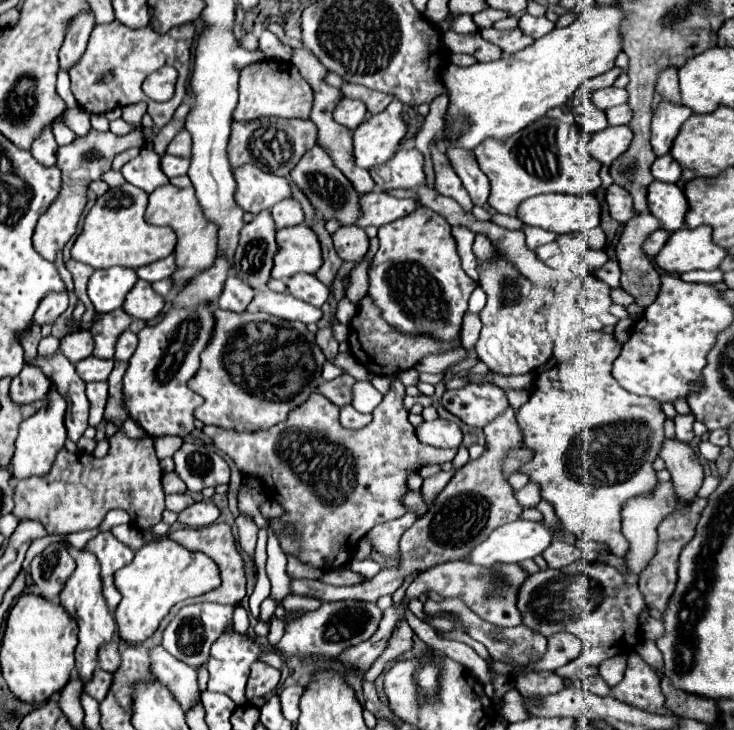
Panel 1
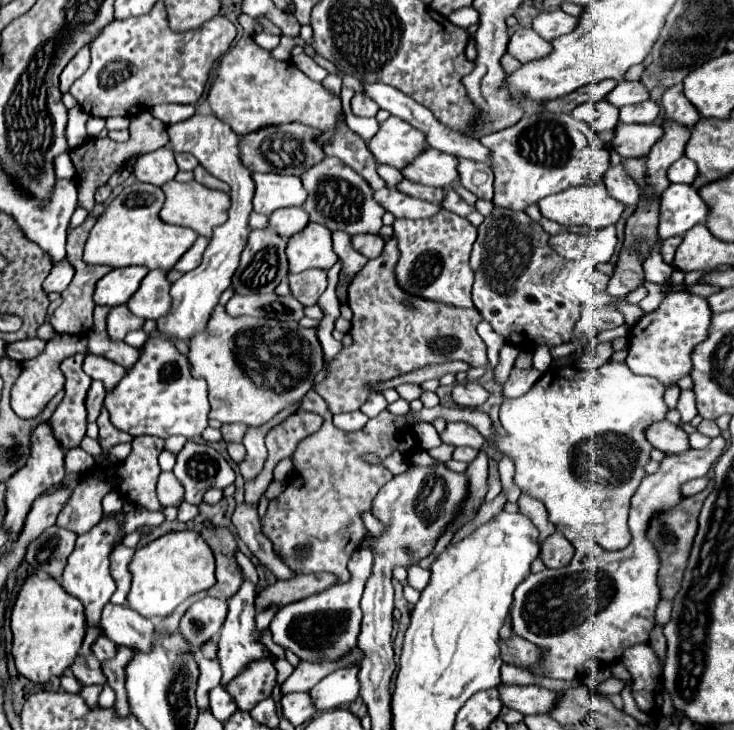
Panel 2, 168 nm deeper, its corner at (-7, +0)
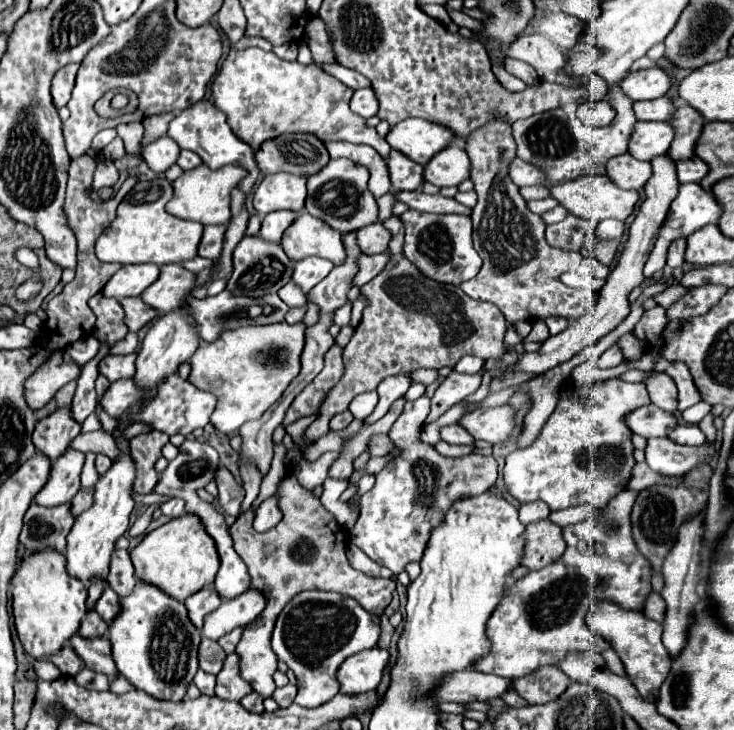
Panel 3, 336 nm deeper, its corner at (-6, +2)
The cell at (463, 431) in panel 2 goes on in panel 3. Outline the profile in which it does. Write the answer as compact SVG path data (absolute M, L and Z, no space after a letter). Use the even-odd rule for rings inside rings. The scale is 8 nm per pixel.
M510 404L494 406L494 408L478 408L466 414L460 424L476 438L486 440L490 444L506 442L514 432L516 410Z

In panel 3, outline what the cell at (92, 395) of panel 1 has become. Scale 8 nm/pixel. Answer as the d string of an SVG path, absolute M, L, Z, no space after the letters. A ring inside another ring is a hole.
M102 342L100 344L100 350L98 354L84 364L82 368L82 376L78 378L78 388L76 388L76 394L72 398L72 404L70 404L70 414L72 418L82 424L96 408L96 390L94 390L94 380L98 376L98 362L108 354L108 346Z

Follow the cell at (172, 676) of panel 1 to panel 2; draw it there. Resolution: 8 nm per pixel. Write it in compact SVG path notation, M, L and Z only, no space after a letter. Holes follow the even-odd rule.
M107 604L103 608L103 630L105 636L111 638L117 646L127 646L137 652L151 652L155 642L155 626L149 618L139 616L135 610L131 610L127 604L115 606Z

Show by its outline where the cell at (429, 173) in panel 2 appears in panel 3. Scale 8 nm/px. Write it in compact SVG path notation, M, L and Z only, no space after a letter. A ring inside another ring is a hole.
M450 144L446 150L438 152L424 166L424 178L438 188L458 186L468 178L468 174L470 174L468 154L456 144Z

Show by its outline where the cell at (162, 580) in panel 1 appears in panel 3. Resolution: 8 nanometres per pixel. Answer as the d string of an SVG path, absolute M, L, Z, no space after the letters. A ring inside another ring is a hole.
M188 512L148 532L144 540L130 552L130 556L138 578L154 582L158 588L166 590L166 594L178 598L180 602L184 602L190 594L198 592L200 588L212 586L220 568L218 550L212 536L206 532L200 518Z

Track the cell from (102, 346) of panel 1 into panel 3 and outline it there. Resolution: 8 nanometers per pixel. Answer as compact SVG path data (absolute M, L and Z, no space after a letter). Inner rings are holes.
M122 298L122 308L126 312L126 326L132 332L138 332L146 322L158 318L162 312L150 308L142 302L142 298Z

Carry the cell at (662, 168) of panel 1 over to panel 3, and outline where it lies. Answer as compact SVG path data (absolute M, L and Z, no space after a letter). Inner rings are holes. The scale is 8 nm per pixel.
M698 156L686 160L686 162L678 162L678 180L680 184L684 182L700 182L706 174L708 174L708 164L702 162Z

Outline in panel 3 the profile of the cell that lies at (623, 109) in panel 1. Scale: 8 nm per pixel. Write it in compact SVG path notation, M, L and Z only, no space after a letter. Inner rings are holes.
M662 96L658 100L634 102L634 112L638 120L664 120L666 122L676 112L676 104L668 96Z

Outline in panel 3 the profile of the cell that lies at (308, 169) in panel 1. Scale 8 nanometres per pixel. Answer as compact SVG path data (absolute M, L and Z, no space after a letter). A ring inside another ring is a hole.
M346 158L330 160L326 168L308 178L308 198L304 210L316 218L322 218L342 234L350 230L360 230L362 226L368 226L378 218L378 204L366 184L368 170L364 166L358 166Z

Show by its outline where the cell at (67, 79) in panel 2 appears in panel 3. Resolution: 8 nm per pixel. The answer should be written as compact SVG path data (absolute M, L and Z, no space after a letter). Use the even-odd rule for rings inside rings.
M70 64L54 74L54 80L50 86L50 96L52 96L52 102L56 108L62 108L68 104L70 92L74 86L74 78L76 78L76 70L78 70L78 64Z

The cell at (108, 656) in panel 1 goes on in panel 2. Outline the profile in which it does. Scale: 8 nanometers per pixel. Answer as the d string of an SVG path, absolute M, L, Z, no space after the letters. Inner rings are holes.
M99 636L91 650L93 650L93 654L95 654L95 658L97 658L99 662L105 662L105 660L115 658L115 654L117 654L117 644L111 642L107 636Z

